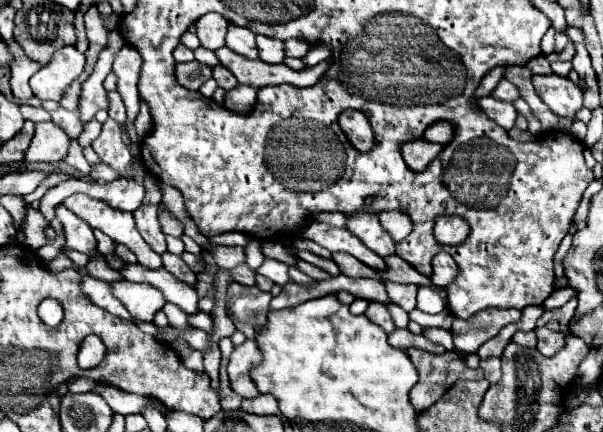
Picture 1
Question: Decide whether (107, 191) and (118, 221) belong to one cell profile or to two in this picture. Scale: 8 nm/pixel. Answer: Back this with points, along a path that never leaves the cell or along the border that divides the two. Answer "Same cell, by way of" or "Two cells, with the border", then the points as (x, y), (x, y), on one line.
Two cells, with the border (63, 203), (65, 198), (69, 198), (71, 194), (80, 193), (107, 202), (114, 209), (133, 213)

